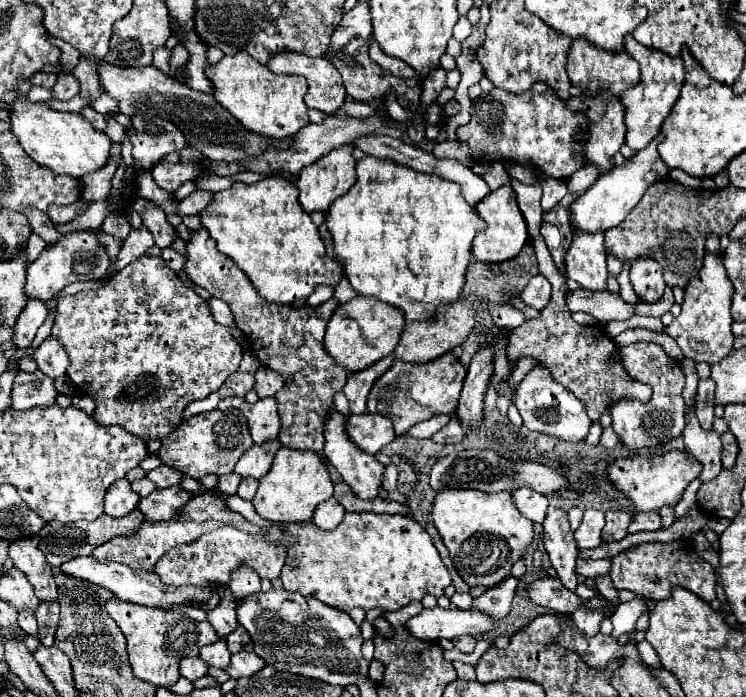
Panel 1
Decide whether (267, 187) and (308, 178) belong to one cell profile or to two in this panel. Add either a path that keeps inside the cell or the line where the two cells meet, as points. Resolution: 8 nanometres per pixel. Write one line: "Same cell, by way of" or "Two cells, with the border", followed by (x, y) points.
Two cells, with the border (295, 182), (299, 190), (298, 200), (300, 201), (302, 208), (307, 213), (309, 213)

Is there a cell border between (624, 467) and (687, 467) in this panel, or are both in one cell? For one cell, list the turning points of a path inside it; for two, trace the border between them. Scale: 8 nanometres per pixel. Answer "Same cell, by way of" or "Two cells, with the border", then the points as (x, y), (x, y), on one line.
Same cell, by way of (655, 472)

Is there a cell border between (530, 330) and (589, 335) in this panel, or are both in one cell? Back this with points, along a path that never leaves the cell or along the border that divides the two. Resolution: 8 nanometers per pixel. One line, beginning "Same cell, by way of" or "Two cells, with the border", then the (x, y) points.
Same cell, by way of (548, 345), (573, 334), (581, 329)

